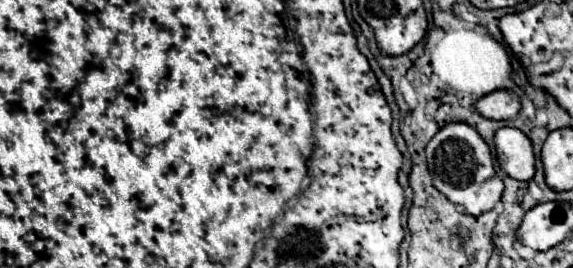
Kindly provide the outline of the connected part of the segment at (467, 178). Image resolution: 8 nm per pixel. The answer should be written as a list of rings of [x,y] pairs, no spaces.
[[[463,122],[447,124],[441,128],[427,144],[427,164],[433,176],[433,184],[439,192],[443,192],[453,204],[461,204],[469,214],[479,216],[495,208],[503,194],[503,180],[495,174],[491,150],[487,142],[479,136],[475,128]]]

